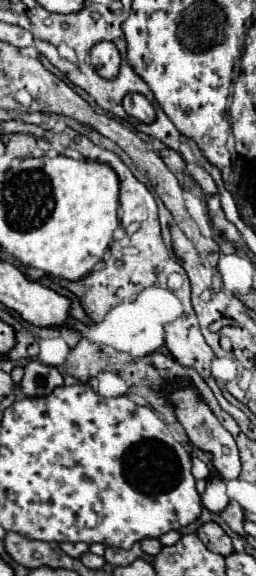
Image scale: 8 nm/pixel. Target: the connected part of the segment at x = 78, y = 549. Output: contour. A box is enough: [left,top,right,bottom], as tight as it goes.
[61,543,89,557]

